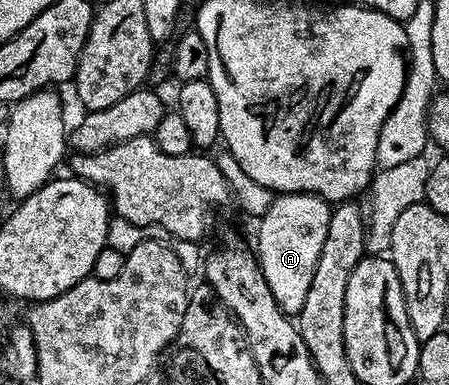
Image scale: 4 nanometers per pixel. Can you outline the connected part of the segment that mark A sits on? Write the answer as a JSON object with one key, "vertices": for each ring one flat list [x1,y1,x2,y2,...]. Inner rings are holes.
{"vertices":[[280,193,258,219,260,228,256,231,254,246,256,262,280,310,289,317,299,316,302,305,306,305,306,293,310,293,310,281,314,281,314,269,322,253,322,241,326,241,331,216,327,199,307,193]]}

